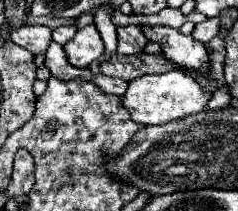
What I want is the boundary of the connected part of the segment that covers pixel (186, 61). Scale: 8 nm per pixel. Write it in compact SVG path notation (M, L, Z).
M142 25L144 37L158 43L166 55L166 59L180 63L186 69L196 69L206 73L206 49L202 41L196 41L192 35L184 35L178 29L164 25Z

